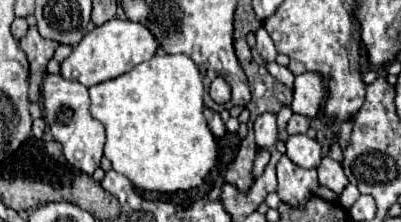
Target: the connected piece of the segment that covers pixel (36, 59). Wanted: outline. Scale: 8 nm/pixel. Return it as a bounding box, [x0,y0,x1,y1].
[20,28,58,102]

